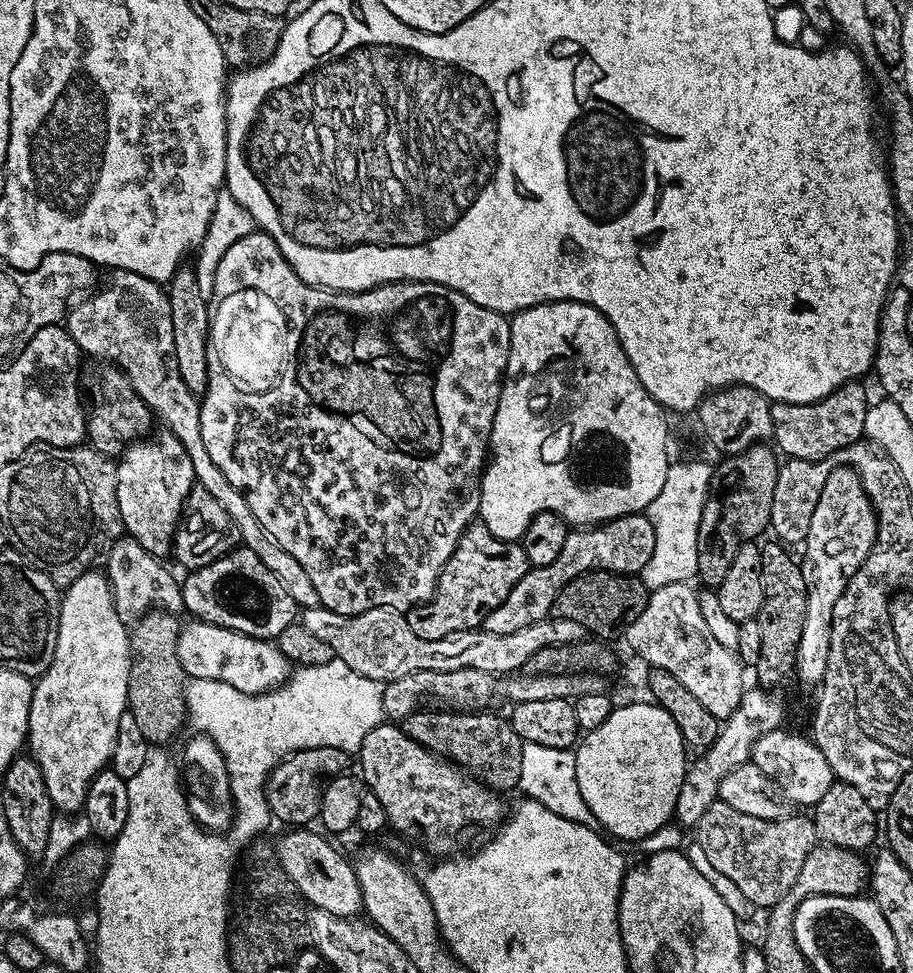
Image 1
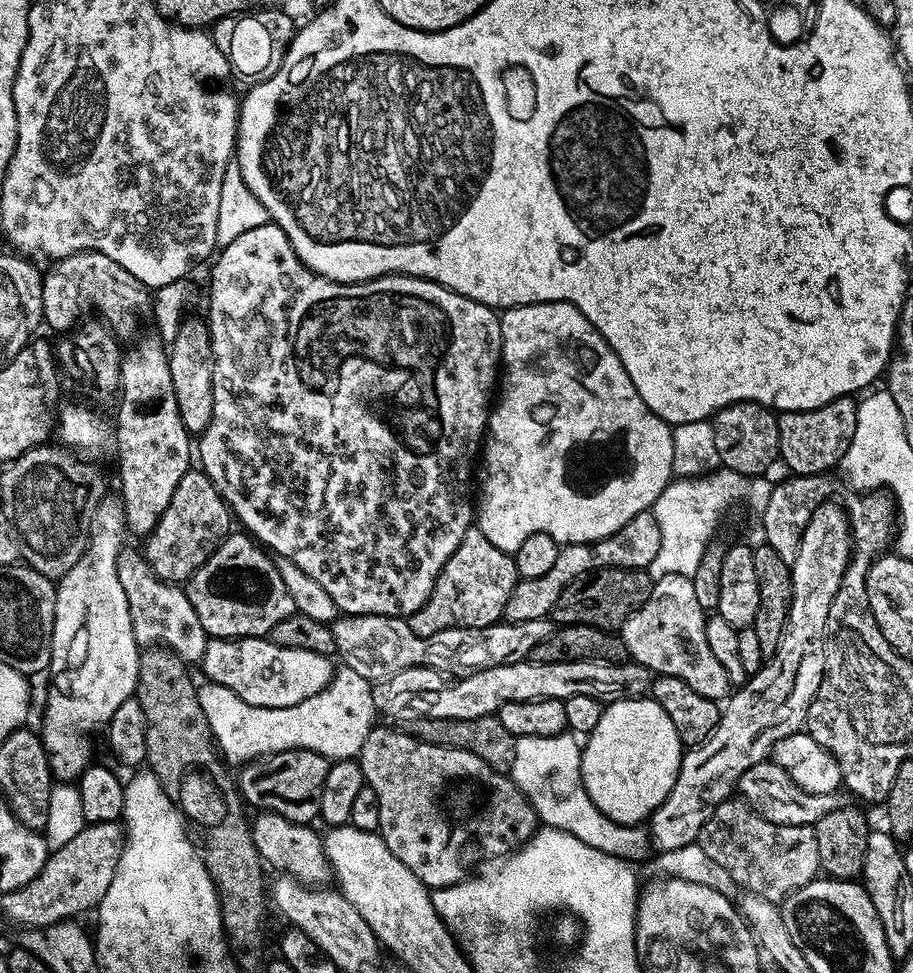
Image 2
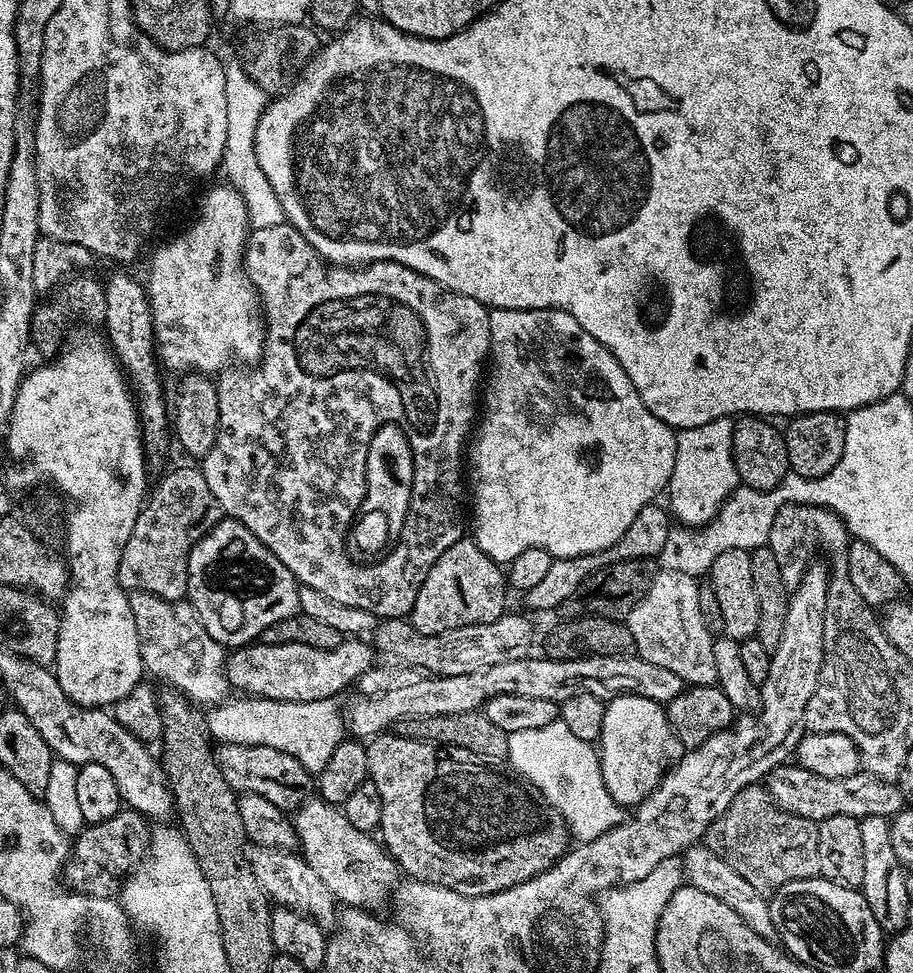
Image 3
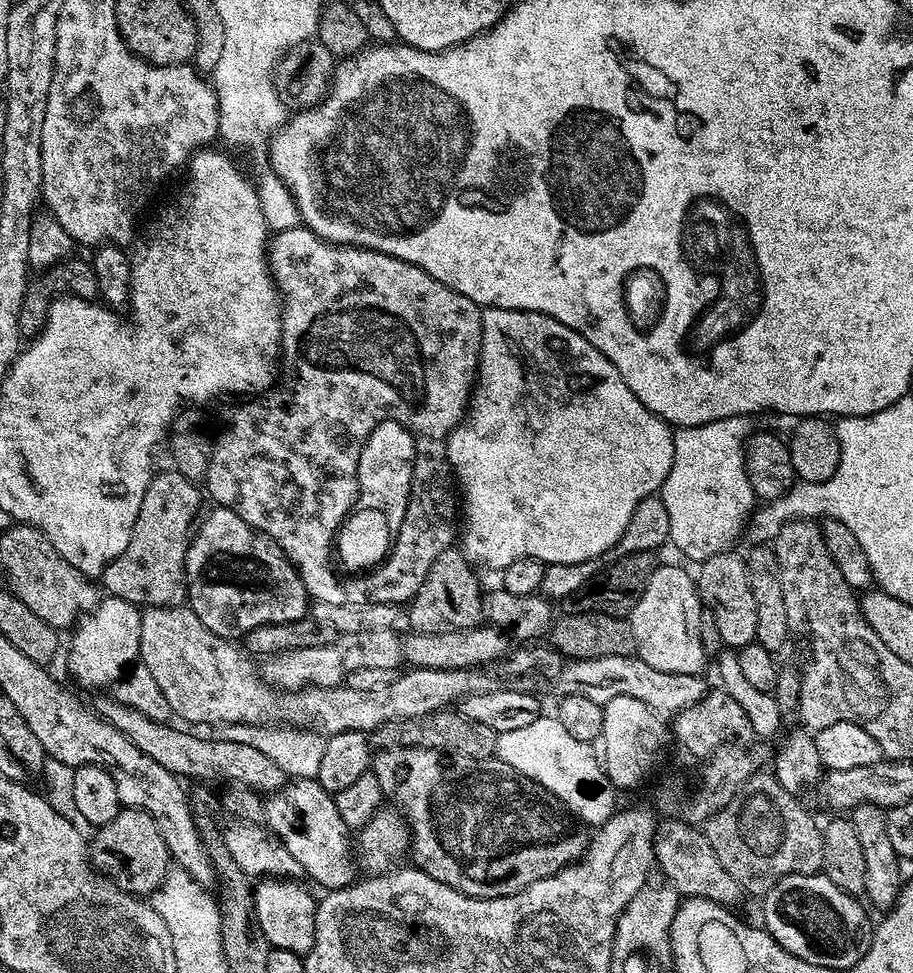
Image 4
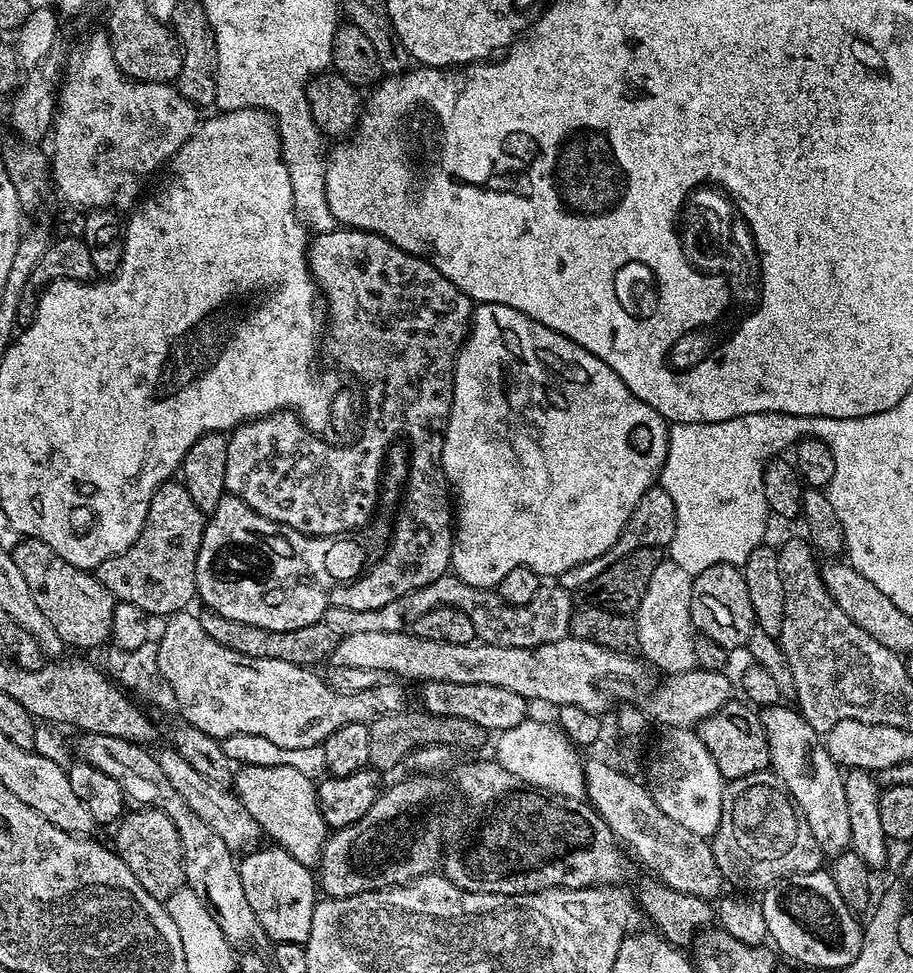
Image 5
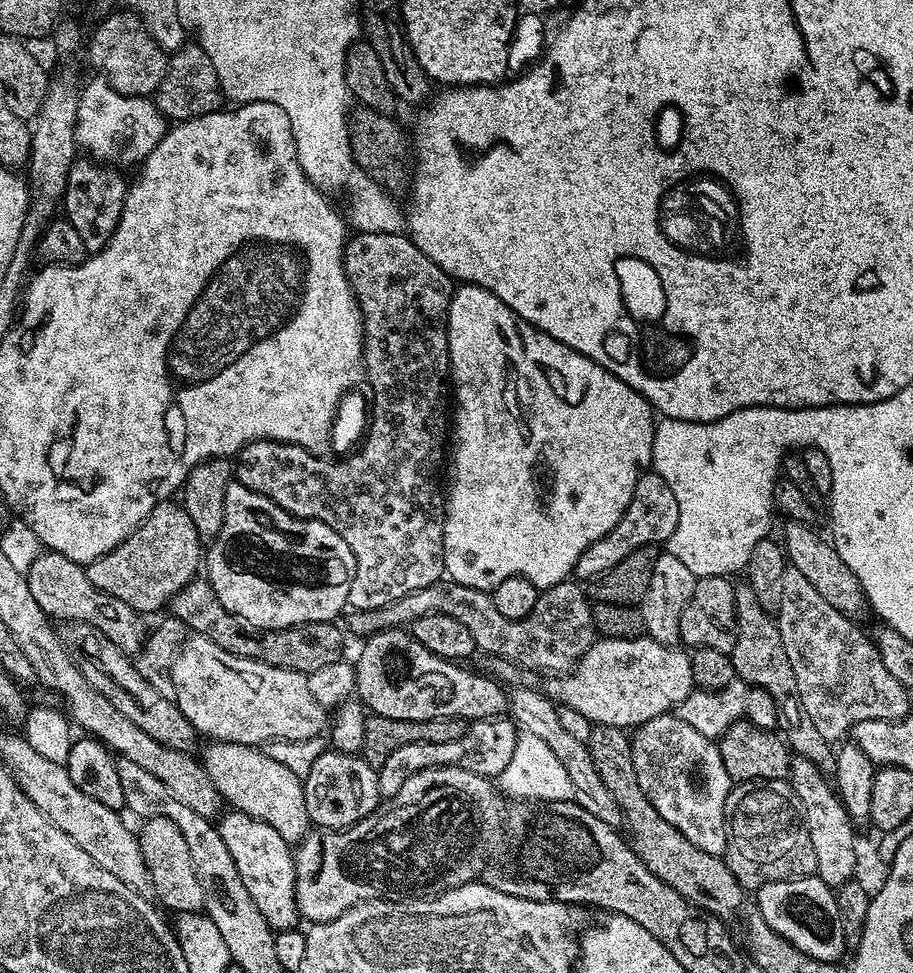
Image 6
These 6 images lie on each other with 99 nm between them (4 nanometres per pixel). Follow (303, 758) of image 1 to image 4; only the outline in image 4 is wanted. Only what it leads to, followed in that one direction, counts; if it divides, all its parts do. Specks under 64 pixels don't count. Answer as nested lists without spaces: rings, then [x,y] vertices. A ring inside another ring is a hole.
[[[111,694],[97,696],[100,697],[97,698],[96,704],[94,703],[94,711],[106,722],[122,730],[122,734],[126,734],[126,738],[130,738],[130,742],[134,742],[134,746],[142,750],[142,754],[154,758],[158,766],[170,770],[177,778],[204,776],[207,772],[213,772],[216,776],[225,776],[233,785],[253,788],[261,794],[278,792],[286,783],[286,773],[282,766],[274,762],[274,758],[262,754],[262,750],[254,750],[254,746],[242,742],[226,742],[219,738],[203,740],[192,732],[172,728],[171,723],[163,724],[154,718],[146,718],[146,714],[138,714],[138,710],[122,706],[122,702],[115,700]]]

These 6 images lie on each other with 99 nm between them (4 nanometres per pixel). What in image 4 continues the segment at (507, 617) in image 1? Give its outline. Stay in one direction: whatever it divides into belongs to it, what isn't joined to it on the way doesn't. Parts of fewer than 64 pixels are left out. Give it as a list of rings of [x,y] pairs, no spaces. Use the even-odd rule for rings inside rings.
[[[659,495],[648,496],[642,502],[638,502],[638,510],[634,510],[634,518],[630,518],[630,526],[622,534],[622,538],[610,550],[606,550],[600,556],[590,558],[586,562],[574,562],[573,564],[549,564],[542,574],[542,586],[540,592],[553,602],[563,602],[567,596],[574,594],[578,586],[586,586],[594,574],[598,574],[606,566],[618,562],[618,558],[626,558],[630,554],[639,552],[656,552],[663,544],[669,543],[670,514],[666,506],[660,501]]]

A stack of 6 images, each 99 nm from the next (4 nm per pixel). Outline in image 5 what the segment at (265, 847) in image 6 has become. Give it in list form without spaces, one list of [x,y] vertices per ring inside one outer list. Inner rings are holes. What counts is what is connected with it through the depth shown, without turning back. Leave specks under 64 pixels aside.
[[[264,847],[249,851],[238,864],[242,890],[246,890],[246,902],[250,902],[250,910],[254,910],[254,918],[258,918],[269,941],[307,945],[310,922],[314,922],[314,906],[318,899],[317,877],[309,865],[298,862],[298,858],[291,856],[284,848]]]

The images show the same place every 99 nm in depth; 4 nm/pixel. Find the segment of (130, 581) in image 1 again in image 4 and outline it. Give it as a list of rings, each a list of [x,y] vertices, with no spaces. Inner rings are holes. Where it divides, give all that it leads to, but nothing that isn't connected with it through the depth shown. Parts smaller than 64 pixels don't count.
[[[145,607],[140,613],[142,634],[140,635],[139,663],[154,674],[154,682],[162,690],[166,702],[170,702],[177,717],[189,720],[192,724],[239,724],[241,722],[260,722],[263,716],[276,704],[277,689],[267,684],[263,675],[251,664],[253,661],[239,647],[235,648],[231,639],[210,631],[194,614],[191,607],[174,608]]]

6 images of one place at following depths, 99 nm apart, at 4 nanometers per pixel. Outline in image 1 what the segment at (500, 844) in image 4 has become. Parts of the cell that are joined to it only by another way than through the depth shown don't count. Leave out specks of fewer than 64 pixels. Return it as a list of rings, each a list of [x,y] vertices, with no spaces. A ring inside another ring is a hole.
[[[382,722],[370,734],[362,738],[362,746],[358,753],[360,759],[359,775],[366,785],[367,791],[373,792],[382,802],[386,810],[388,828],[398,835],[421,844],[435,858],[452,858],[463,853],[471,840],[476,840],[483,834],[484,828],[495,829],[505,819],[506,808],[501,793],[493,792],[480,780],[475,780],[462,768],[457,768],[451,760],[443,759],[424,748],[414,738],[404,733],[403,727],[392,722]]]

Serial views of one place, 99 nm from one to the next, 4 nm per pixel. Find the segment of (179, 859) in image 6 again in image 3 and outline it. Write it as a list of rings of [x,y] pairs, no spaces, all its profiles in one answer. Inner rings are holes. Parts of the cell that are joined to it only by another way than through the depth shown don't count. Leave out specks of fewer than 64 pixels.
[[[125,807],[114,818],[106,818],[106,822],[89,824],[78,836],[75,837],[68,853],[68,860],[64,864],[63,883],[71,891],[81,892],[87,896],[111,897],[119,889],[122,881],[143,862],[148,855],[148,841],[150,839],[149,821],[140,812]]]

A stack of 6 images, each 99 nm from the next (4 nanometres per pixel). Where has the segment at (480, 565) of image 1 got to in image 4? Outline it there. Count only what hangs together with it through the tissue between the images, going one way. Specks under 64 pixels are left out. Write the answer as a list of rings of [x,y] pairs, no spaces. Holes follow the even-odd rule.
[[[459,547],[447,548],[422,582],[418,594],[407,605],[406,624],[408,620],[409,629],[425,636],[481,627],[486,620],[484,596],[480,592],[480,580],[476,577],[475,570],[477,571]]]

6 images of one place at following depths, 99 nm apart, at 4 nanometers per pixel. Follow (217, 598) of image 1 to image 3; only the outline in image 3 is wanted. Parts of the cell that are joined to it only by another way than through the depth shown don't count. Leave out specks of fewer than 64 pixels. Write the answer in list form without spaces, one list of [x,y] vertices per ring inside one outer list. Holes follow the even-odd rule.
[[[222,518],[215,524],[211,532],[207,532],[194,546],[188,559],[188,595],[186,597],[193,610],[198,614],[202,626],[206,626],[206,634],[224,645],[225,649],[243,648],[255,641],[266,630],[266,626],[274,626],[281,618],[290,618],[300,611],[299,590],[301,585],[274,558],[266,545],[258,542],[246,526],[231,518]]]

